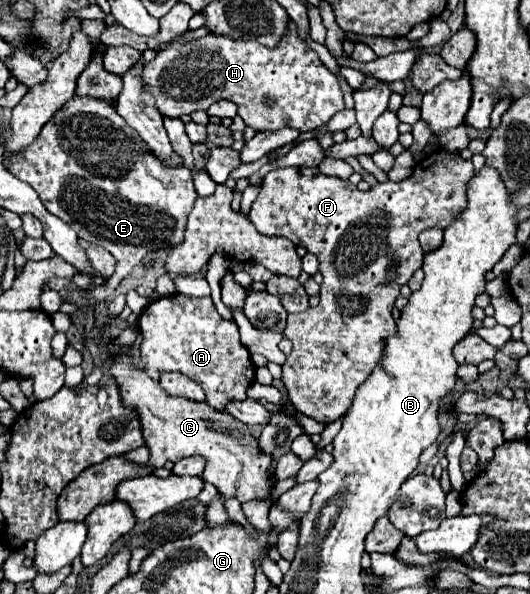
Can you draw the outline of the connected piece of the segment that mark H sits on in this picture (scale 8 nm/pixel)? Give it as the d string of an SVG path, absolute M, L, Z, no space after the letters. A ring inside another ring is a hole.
M293 20L275 50L259 46L259 42L239 42L215 34L205 38L179 38L161 50L153 62L143 66L143 84L155 94L157 108L163 116L179 118L207 110L213 102L229 100L237 104L237 114L245 126L257 132L279 130L281 126L291 126L301 132L317 130L345 108L337 76L301 40ZM265 98L271 98L273 106L265 106Z

